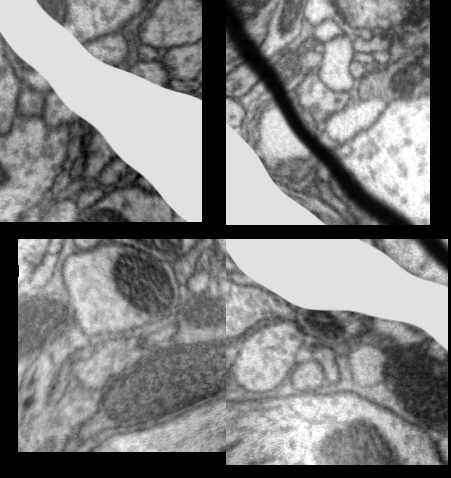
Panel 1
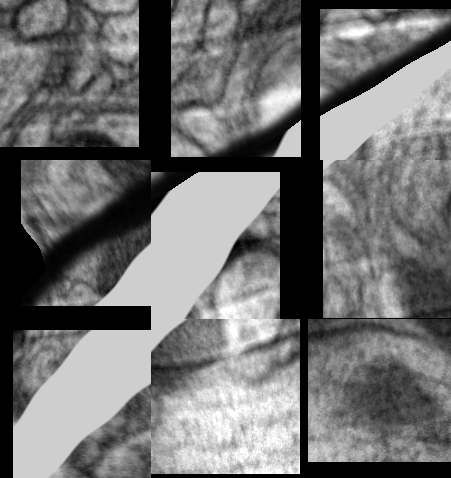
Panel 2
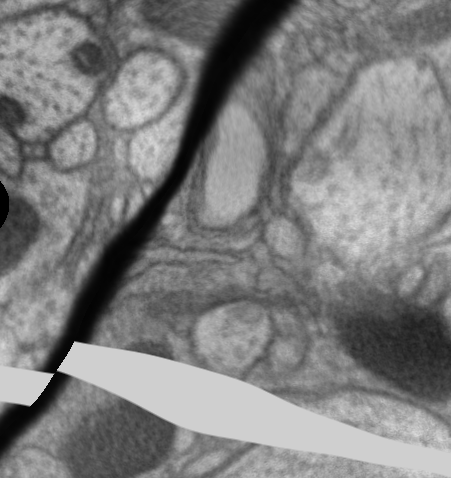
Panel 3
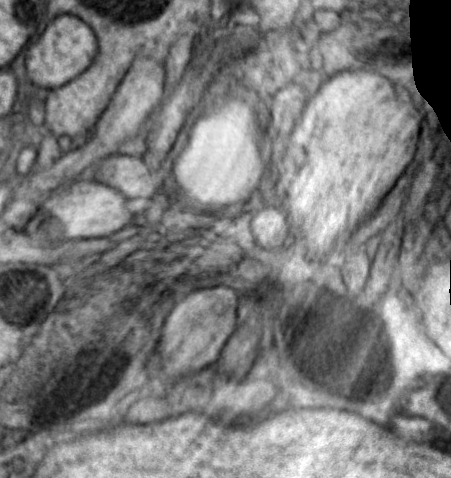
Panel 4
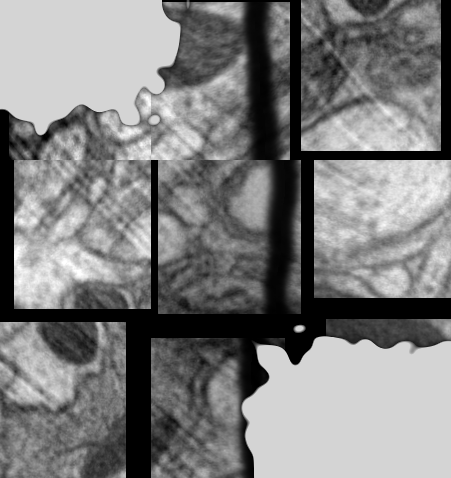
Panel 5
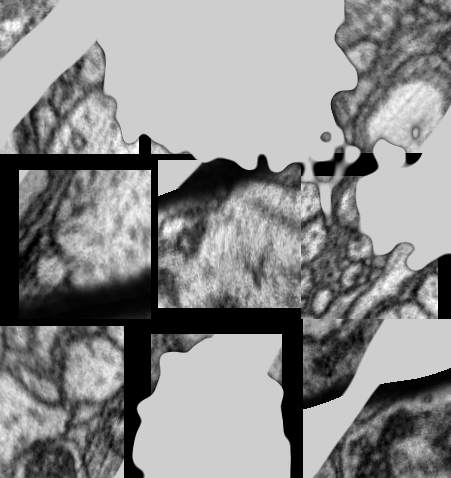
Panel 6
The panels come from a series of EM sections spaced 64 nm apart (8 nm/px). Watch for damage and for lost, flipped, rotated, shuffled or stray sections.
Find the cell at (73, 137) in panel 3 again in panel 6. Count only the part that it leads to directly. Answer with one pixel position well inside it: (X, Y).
(305, 245)

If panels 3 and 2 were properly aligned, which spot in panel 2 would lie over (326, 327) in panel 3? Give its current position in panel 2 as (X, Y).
(379, 269)

